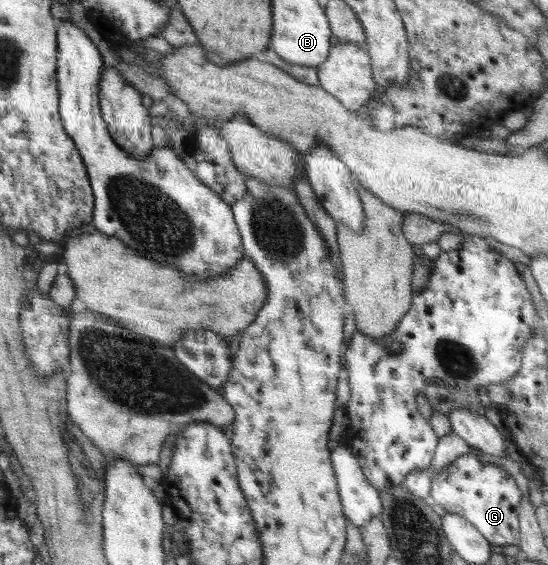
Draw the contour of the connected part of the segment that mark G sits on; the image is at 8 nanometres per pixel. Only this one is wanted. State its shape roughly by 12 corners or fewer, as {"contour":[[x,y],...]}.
{"contour":[[470,451],[433,477],[429,500],[491,545],[521,543],[522,493]]}

